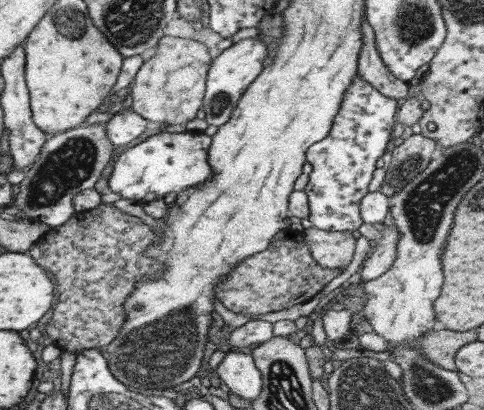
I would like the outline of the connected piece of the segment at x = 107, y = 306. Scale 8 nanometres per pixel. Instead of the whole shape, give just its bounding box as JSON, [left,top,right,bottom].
[27,204,166,353]

